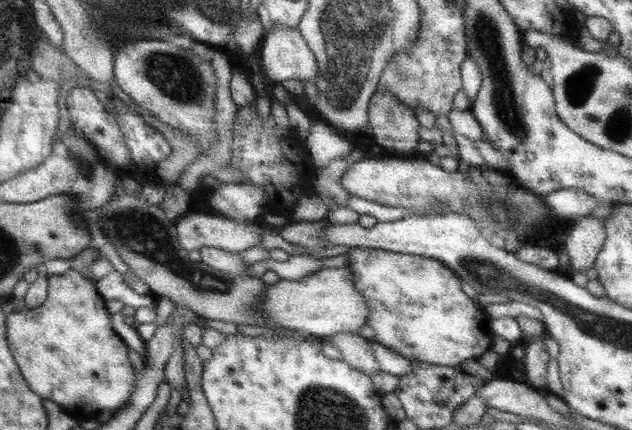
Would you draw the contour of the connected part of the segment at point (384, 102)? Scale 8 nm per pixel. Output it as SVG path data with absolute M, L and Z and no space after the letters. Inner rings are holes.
M377 88L369 102L369 133L390 154L421 156L416 146L421 140L417 114L393 94Z

